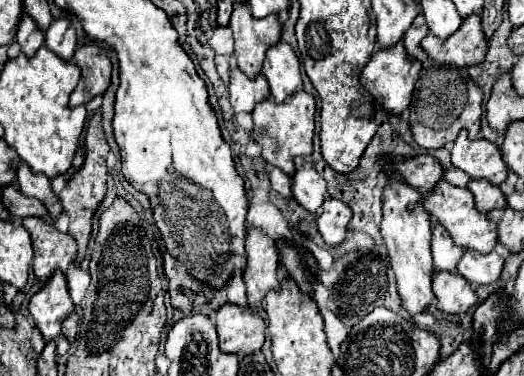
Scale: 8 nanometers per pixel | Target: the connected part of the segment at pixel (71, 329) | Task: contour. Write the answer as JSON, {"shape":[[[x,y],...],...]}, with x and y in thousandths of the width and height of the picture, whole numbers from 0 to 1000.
{"shape":[[[139,830],[139,835],[132,835],[128,840],[128,851],[120,856],[120,878],[116,878],[116,888],[132,904],[132,910],[139,910],[143,904],[143,894],[147,894],[147,856],[151,856],[151,846],[147,846],[147,835]]]}

